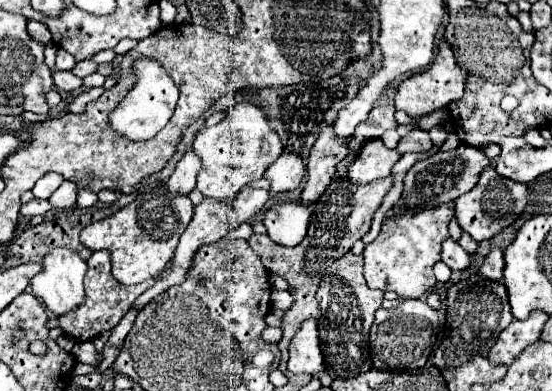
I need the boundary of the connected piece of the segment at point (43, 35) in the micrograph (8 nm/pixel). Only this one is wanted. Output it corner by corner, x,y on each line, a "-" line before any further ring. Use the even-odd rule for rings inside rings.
29,21
29,35
31,35
31,39
35,39
35,41
39,41
43,45
51,43
49,29
43,23
39,23
39,21

